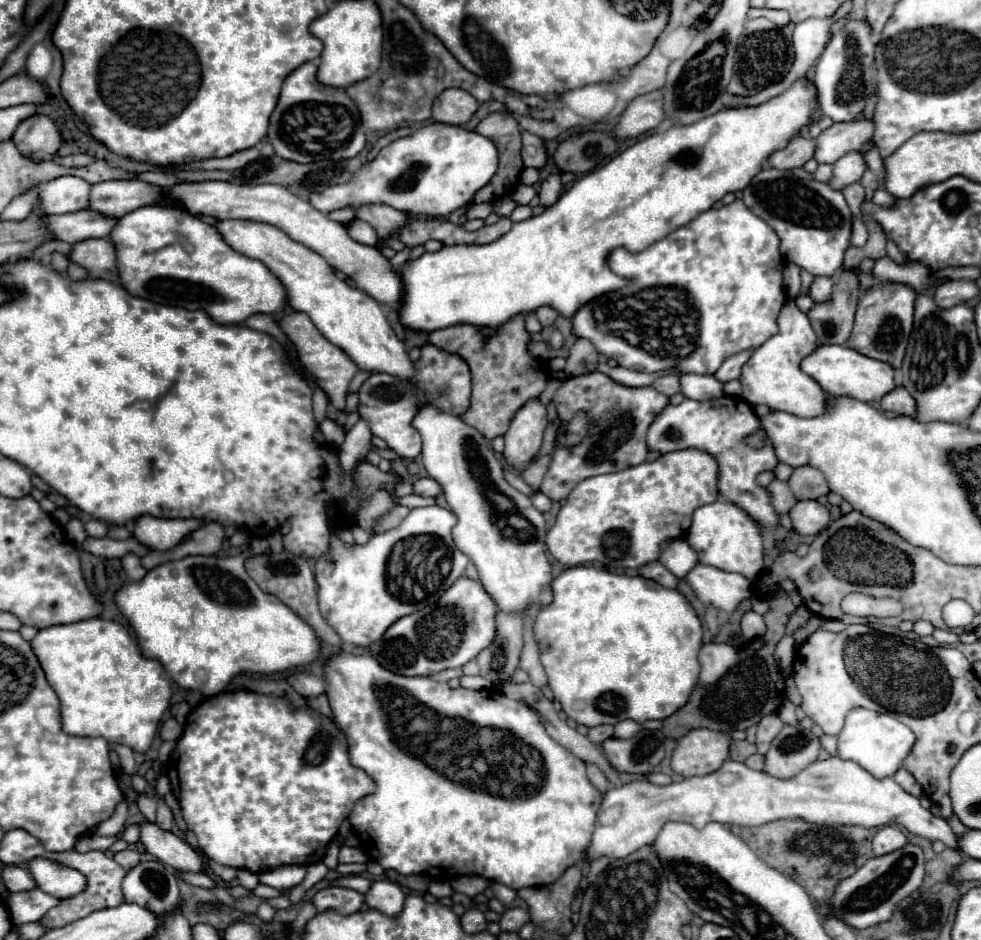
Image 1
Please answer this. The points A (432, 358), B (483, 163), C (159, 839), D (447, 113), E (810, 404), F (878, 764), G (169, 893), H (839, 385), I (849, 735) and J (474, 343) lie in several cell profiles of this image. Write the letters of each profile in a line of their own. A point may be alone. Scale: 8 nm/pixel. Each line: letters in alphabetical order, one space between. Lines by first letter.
A
B
C
D
E
F I
G
H
J

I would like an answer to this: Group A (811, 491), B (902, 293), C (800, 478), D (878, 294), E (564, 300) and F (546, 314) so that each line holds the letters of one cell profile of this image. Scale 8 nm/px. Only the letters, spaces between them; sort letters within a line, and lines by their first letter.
A C
B D
E
F

